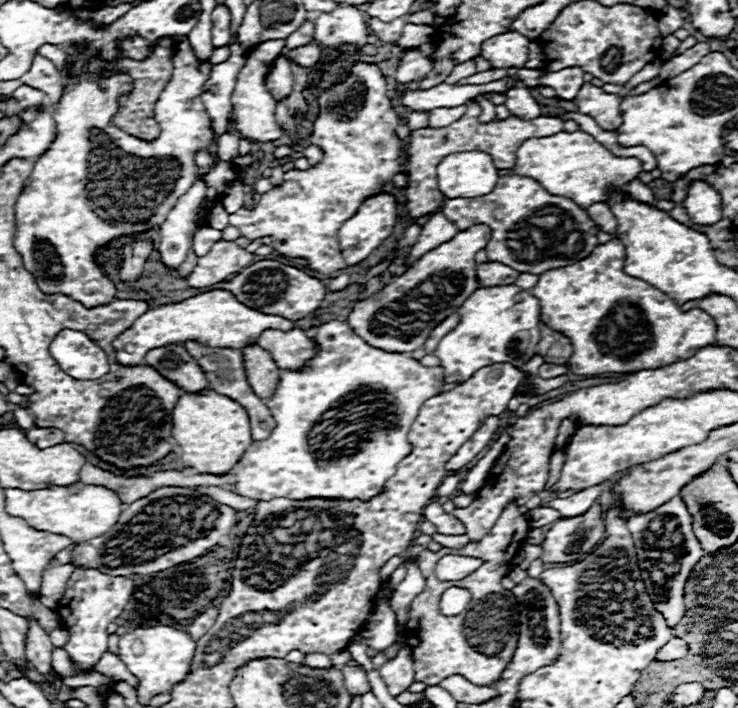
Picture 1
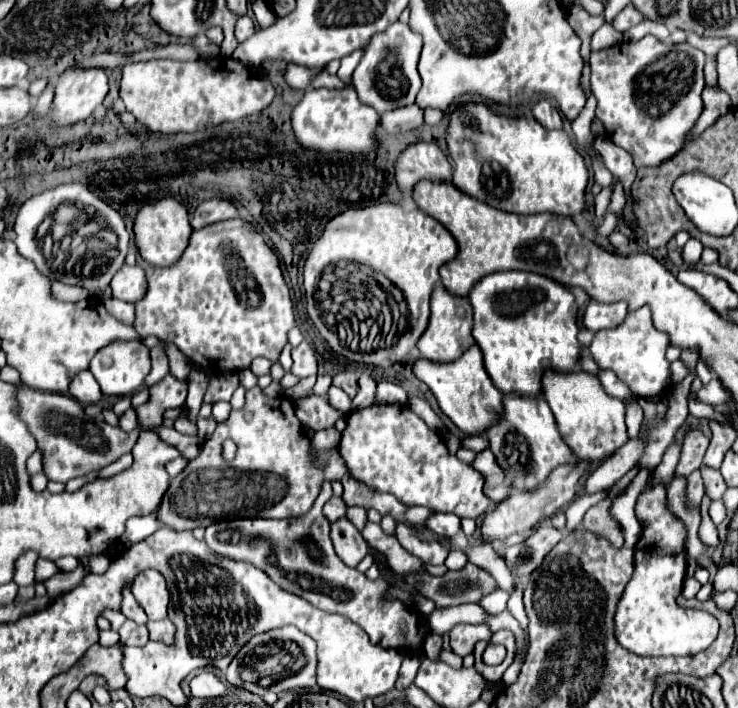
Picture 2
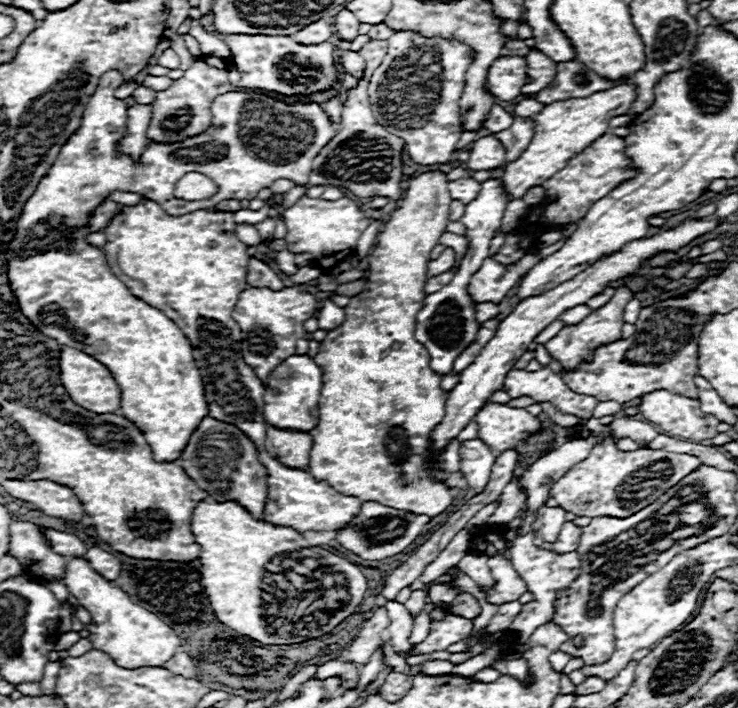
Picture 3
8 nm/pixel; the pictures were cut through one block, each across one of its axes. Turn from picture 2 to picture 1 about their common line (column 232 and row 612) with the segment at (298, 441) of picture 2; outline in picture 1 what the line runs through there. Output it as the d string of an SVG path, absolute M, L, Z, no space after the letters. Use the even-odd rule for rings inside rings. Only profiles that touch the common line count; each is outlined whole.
M510 502L490 534L486 538L468 542L464 548L442 548L438 552L424 550L418 554L418 568L426 580L424 590L412 600L410 604L410 622L406 624L406 644L414 652L414 680L424 682L428 686L442 682L442 678L448 678L450 674L460 674L468 678L470 682L478 686L490 686L494 684L502 670L512 660L512 654L516 650L518 642L518 620L508 620L512 614L516 614L516 598L510 590L502 588L502 578L510 572L510 552L508 546L516 540L522 542L528 536L530 524L524 514L518 512L516 502ZM446 554L462 554L462 556L476 556L482 558L484 564L462 582L440 582L434 576L434 566L438 558ZM458 586L466 588L472 594L472 600L468 606L456 614L456 616L444 616L438 610L438 598L444 594L444 590Z

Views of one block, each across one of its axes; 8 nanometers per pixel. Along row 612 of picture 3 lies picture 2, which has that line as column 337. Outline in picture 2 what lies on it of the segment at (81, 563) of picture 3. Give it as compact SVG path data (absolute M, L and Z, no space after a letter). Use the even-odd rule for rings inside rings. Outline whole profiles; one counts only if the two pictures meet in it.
M352 84L344 90L308 90L304 98L294 106L290 122L294 138L300 144L300 148L312 150L316 154L358 154L378 148L380 114L358 100Z

